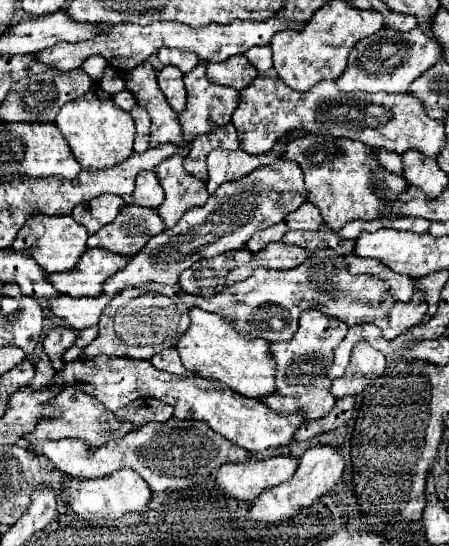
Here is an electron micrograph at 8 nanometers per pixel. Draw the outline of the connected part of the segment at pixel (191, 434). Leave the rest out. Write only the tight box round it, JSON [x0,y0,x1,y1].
[28,417,255,493]

